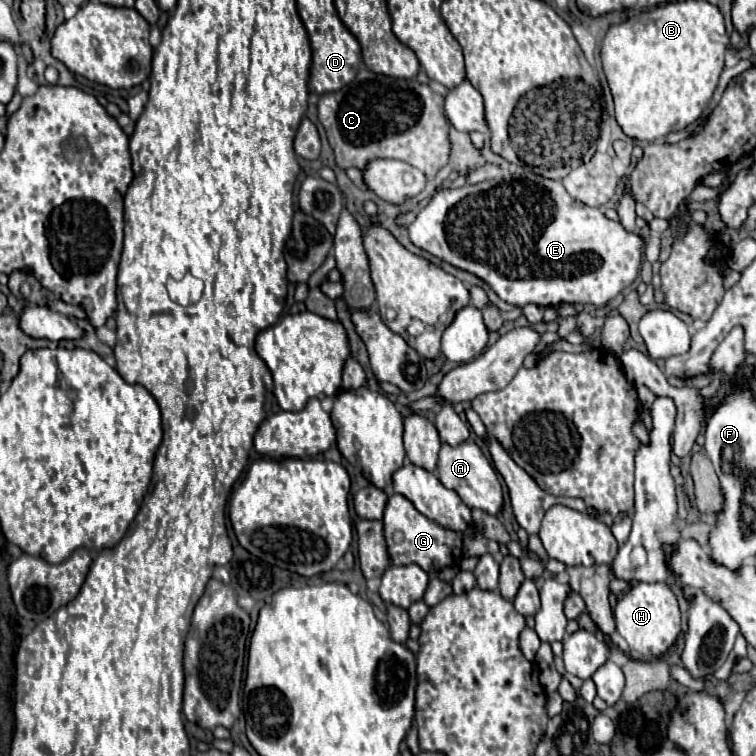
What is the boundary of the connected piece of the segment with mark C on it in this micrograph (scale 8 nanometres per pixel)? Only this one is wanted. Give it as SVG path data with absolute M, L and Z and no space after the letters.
M361 69L345 89L323 93L317 109L341 169L363 169L367 161L383 157L405 161L433 177L449 159L443 95L433 93L429 85L423 85L417 79L401 81Z

